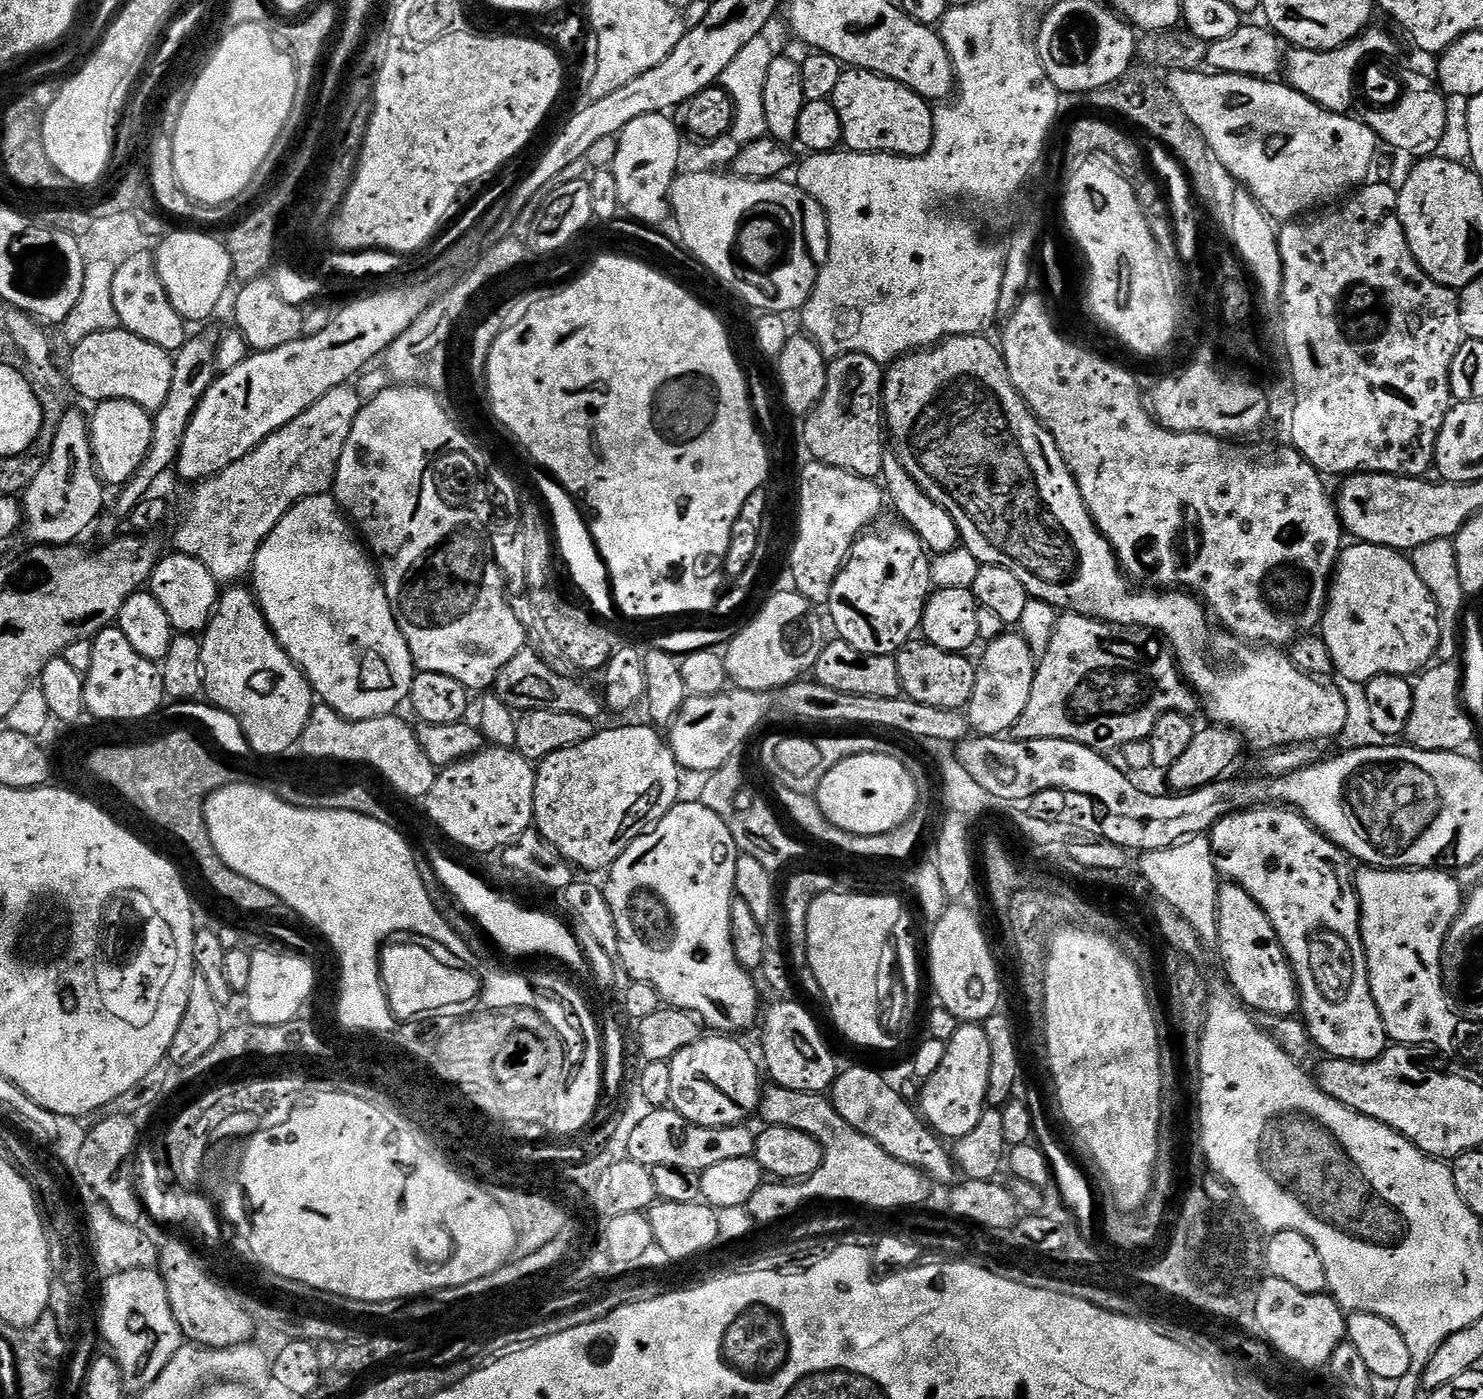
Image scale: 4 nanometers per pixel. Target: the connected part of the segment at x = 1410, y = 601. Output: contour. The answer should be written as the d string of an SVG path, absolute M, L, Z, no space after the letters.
M1352 542L1349 548L1347 545L1341 551L1328 589L1328 605L1324 608L1322 621L1322 635L1337 673L1341 672L1357 686L1367 684L1376 676L1415 677L1433 663L1441 623L1435 598L1426 582L1418 578L1418 570L1414 570L1411 559L1403 551L1359 542Z

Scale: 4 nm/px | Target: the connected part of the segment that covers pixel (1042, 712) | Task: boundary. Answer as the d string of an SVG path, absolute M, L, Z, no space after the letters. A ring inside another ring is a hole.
M1065 611L1056 621L1048 648L1039 657L1034 674L1034 686L1030 686L1030 702L1026 702L1026 710L1022 710L1022 718L1018 718L1018 722L1012 727L1011 735L1017 740L1073 740L1082 746L1090 746L1096 752L1112 754L1125 748L1128 743L1147 741L1154 730L1154 722L1158 722L1162 714L1195 713L1196 700L1198 701L1197 693L1186 683L1172 649L1163 639L1157 638L1146 628L1133 628L1126 624L1105 624L1094 616L1083 616L1081 612Z

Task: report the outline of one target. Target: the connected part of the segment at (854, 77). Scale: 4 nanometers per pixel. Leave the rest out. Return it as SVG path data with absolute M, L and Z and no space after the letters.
M848 68L842 78L838 78L838 86L834 86L831 102L834 110L838 110L838 118L842 122L843 147L849 152L888 152L892 156L921 156L930 150L934 142L933 105L914 89L879 76L877 72Z

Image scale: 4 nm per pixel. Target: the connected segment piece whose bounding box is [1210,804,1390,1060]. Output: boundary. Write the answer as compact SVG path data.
M1260 804L1256 808L1247 808L1241 812L1231 812L1229 816L1223 816L1213 827L1210 833L1212 842L1212 855L1216 861L1216 870L1221 877L1240 884L1262 906L1262 910L1270 918L1274 930L1280 939L1282 950L1288 956L1292 964L1292 972L1296 975L1296 986L1300 990L1300 1007L1302 1021L1308 1028L1308 1033L1313 1038L1315 1047L1325 1057L1333 1060L1373 1060L1378 1058L1390 1046L1386 1026L1382 1022L1382 1014L1378 1014L1378 1006L1374 1002L1374 994L1370 990L1368 981L1368 959L1364 953L1364 943L1360 933L1360 899L1356 893L1356 882L1354 879L1354 864L1348 853L1330 842L1308 821L1301 812L1282 804Z

